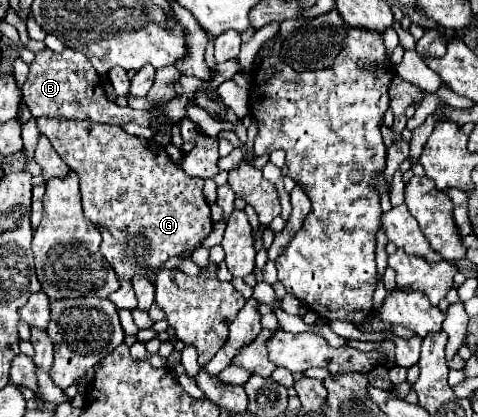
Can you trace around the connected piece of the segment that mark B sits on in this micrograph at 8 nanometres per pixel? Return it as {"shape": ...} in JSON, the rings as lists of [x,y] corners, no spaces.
{"shape":[[[43,49],[37,53],[35,61],[29,65],[27,81],[23,83],[23,101],[29,107],[33,117],[65,117],[65,119],[91,119],[97,123],[111,123],[121,126],[129,121],[137,121],[147,127],[153,121],[149,111],[135,111],[131,107],[117,107],[105,97],[103,81],[89,59],[81,51],[65,49],[63,53],[55,53],[51,49]]]}

